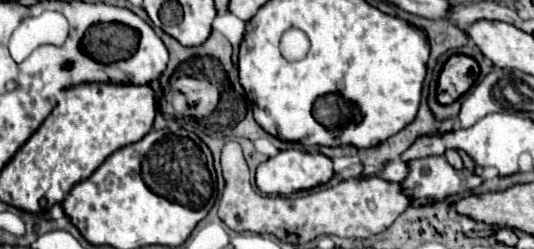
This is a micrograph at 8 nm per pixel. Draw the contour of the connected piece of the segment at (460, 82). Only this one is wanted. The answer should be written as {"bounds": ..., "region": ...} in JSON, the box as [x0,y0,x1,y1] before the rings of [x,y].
{"bounds":[437,54,479,104],"region":[[[463,54],[451,56],[451,62],[445,64],[437,80],[437,102],[451,104],[459,96],[463,96],[475,82],[477,74],[479,74],[479,66],[473,58]]]}

